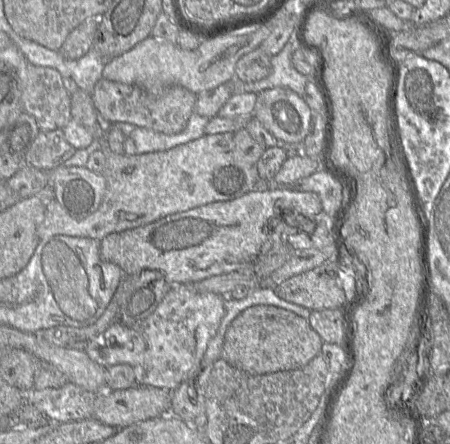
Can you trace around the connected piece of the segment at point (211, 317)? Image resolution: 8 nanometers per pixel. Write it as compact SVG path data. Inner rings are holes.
M193 284L171 286L155 311L138 325L146 342L146 350L142 363L133 367L137 386L153 386L173 391L187 380L198 369L209 341L218 331L225 314L224 302L225 297L211 292L200 293Z

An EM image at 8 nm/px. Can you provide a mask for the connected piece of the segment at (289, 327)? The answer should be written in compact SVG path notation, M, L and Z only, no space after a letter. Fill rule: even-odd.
M254 305L242 311L228 327L221 358L252 375L294 370L321 353L323 340L307 319L273 305Z

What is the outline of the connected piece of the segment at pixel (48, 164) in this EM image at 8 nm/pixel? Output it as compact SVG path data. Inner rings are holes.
M62 128L44 131L40 130L24 157L24 163L43 171L50 171L76 152L67 142Z

